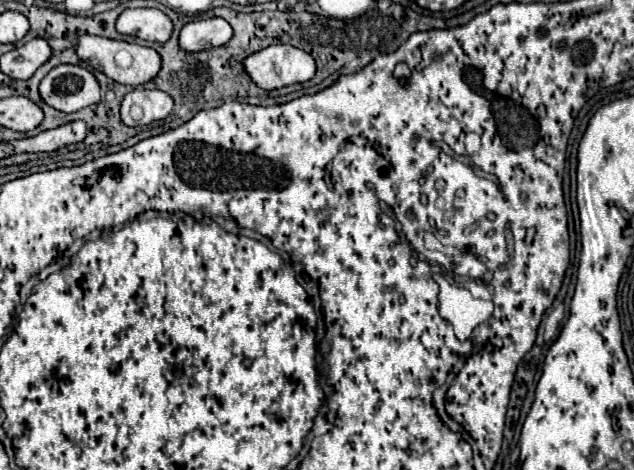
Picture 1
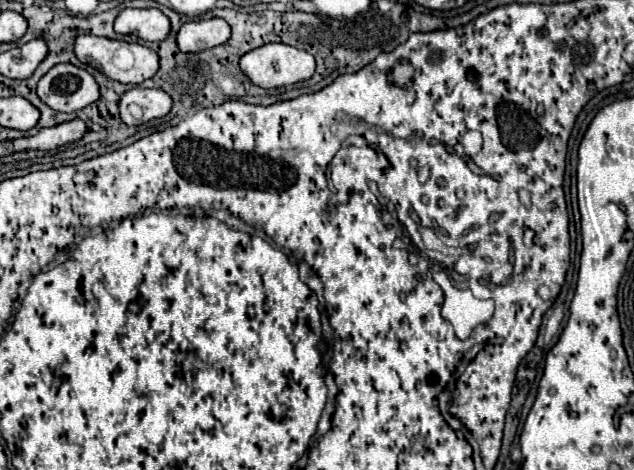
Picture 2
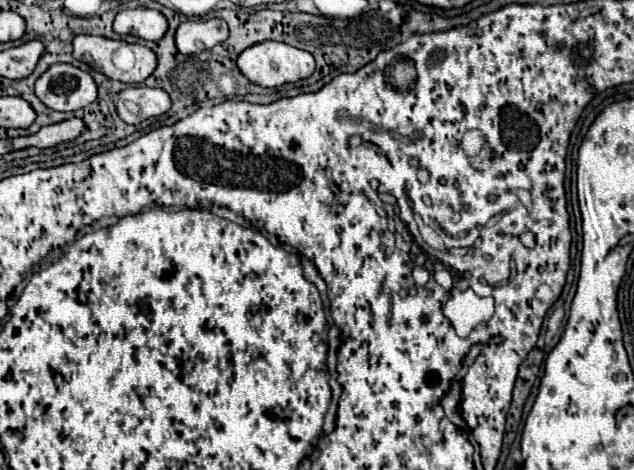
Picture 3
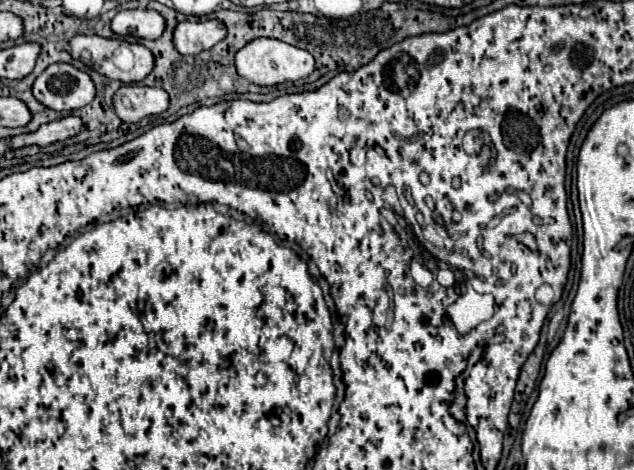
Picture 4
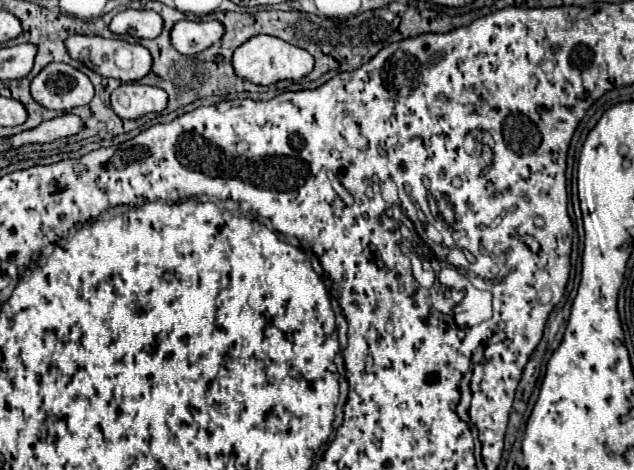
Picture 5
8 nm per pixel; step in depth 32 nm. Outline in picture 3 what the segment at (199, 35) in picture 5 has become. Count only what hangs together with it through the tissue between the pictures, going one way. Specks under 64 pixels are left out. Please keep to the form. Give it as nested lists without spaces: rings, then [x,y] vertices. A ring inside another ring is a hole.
[[[220,18],[182,22],[176,30],[176,46],[184,54],[200,54],[202,50],[214,48],[228,38],[228,24]]]

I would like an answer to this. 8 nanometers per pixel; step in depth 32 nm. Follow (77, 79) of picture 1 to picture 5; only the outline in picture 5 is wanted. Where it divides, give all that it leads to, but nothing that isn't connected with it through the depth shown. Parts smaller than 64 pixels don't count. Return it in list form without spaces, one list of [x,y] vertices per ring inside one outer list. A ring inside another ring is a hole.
[[[48,64],[30,84],[32,98],[44,108],[70,112],[94,98],[90,78],[70,64]]]

